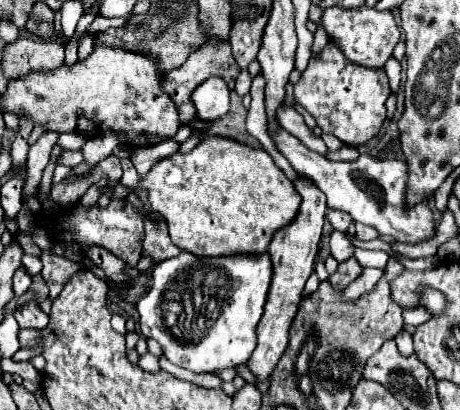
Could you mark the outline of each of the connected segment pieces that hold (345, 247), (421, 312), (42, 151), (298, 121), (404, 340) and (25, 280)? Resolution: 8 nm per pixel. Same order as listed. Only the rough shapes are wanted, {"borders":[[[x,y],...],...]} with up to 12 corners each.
{"borders":[[[331,234],[331,254],[339,264],[355,252],[347,234]],[[411,308],[403,312],[407,326],[419,326],[431,318],[425,308]],[[45,132],[27,158],[23,192],[35,194],[59,134]],[[293,106],[275,112],[281,128],[299,138],[309,150],[327,152]],[[409,332],[395,336],[397,348],[403,356],[414,353],[413,338]],[[23,268],[13,276],[15,296],[25,294],[31,286],[31,278]]]}

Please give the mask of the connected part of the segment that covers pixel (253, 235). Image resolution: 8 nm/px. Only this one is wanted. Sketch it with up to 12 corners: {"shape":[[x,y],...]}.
{"shape":[[205,138],[141,178],[179,250],[263,254],[301,198]]}

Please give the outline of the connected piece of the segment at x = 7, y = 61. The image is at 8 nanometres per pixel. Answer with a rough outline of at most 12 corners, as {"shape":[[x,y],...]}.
{"shape":[[63,36],[53,42],[19,38],[5,46],[5,78],[57,70]]}

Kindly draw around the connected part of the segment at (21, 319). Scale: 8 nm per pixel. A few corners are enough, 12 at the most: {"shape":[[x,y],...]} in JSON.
{"shape":[[35,300],[15,310],[19,328],[43,330],[49,316]]}

